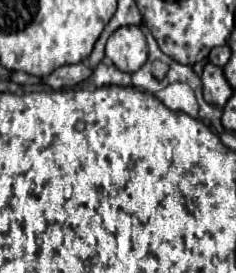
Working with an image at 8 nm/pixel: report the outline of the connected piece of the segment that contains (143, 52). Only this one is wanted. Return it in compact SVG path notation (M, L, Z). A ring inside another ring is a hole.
M122 26L114 30L106 42L106 56L122 70L136 72L148 58L146 38L138 26Z

